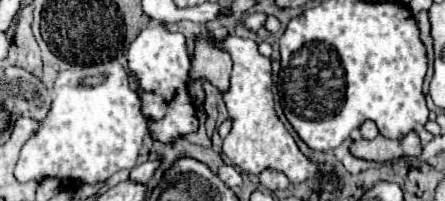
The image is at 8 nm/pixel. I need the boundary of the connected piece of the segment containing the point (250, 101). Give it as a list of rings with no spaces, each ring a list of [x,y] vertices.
[[[236,34],[226,36],[224,40],[212,40],[222,50],[226,50],[234,62],[230,88],[222,94],[224,104],[228,108],[228,116],[232,118],[232,130],[222,142],[222,152],[236,164],[244,174],[258,176],[262,170],[272,168],[288,176],[292,184],[300,184],[314,176],[314,162],[310,162],[296,146],[294,138],[286,132],[284,124],[278,120],[274,112],[272,100],[272,67],[271,59],[258,52],[258,44],[254,40],[238,38]]]

